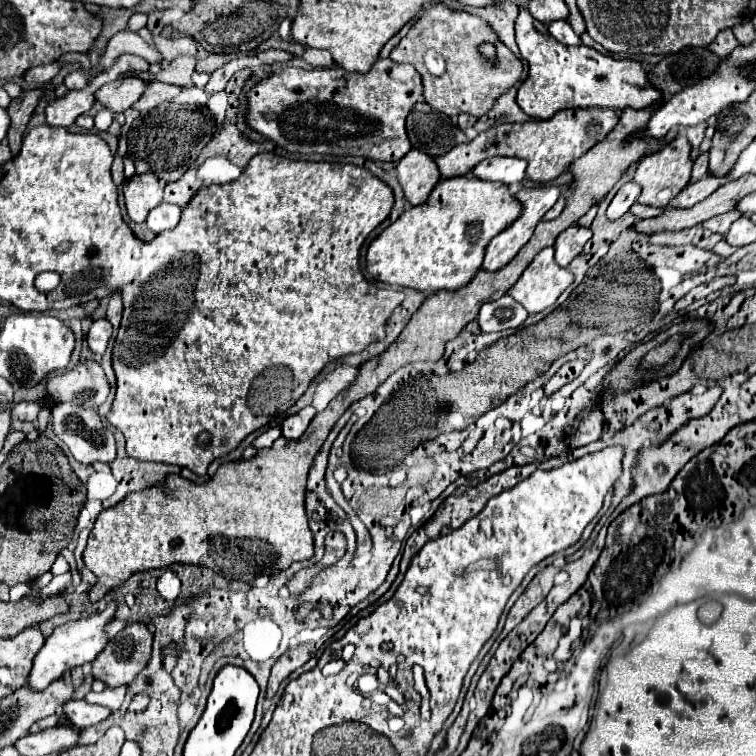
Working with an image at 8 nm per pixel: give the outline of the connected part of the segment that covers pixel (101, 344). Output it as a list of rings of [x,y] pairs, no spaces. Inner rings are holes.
[[[106,318],[92,322],[90,332],[88,332],[90,350],[94,354],[104,354],[104,350],[108,346],[108,340],[110,340],[110,334],[112,334],[112,324]]]

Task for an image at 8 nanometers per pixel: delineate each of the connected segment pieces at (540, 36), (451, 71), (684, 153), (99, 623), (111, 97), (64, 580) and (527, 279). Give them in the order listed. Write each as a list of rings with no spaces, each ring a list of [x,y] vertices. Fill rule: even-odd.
[[[520,10],[516,18],[516,44],[520,56],[528,62],[528,78],[518,88],[518,106],[532,118],[552,118],[564,108],[614,108],[644,110],[652,104],[662,106],[664,94],[650,84],[648,70],[636,60],[618,60],[604,56],[588,46],[564,46],[548,32],[546,24],[538,24],[528,10]]]
[[[432,2],[426,8],[426,14],[416,20],[410,28],[410,32],[400,40],[400,44],[390,52],[390,58],[398,64],[412,64],[418,74],[422,76],[424,84],[424,100],[434,108],[448,116],[458,116],[462,112],[478,116],[480,104],[480,92],[498,92],[498,90],[510,90],[514,82],[522,74],[520,60],[496,38],[492,28],[478,16],[466,14],[466,12],[452,12],[446,6]],[[490,42],[496,48],[496,62],[480,62],[478,46]],[[428,50],[436,50],[446,60],[446,72],[442,76],[432,76],[424,66],[424,54]]]
[[[678,136],[662,150],[640,160],[634,174],[634,182],[642,186],[638,202],[648,206],[664,206],[664,200],[658,198],[664,188],[668,188],[672,196],[678,196],[678,192],[682,192],[682,188],[688,184],[694,166],[690,150],[692,146],[688,138]]]
[[[116,602],[108,604],[106,610],[102,610],[100,614],[94,614],[94,616],[88,616],[88,618],[82,618],[82,620],[76,620],[76,622],[66,622],[62,626],[58,626],[50,638],[46,638],[44,646],[38,650],[38,654],[34,656],[34,662],[32,662],[32,670],[26,678],[26,686],[32,690],[32,692],[40,692],[44,688],[48,688],[54,680],[62,678],[66,672],[70,672],[72,668],[76,666],[82,666],[86,662],[92,662],[106,646],[106,634],[104,634],[104,626],[114,620],[114,610],[116,610]]]
[[[126,76],[126,78],[120,78],[116,82],[104,84],[98,90],[96,100],[100,100],[106,108],[110,108],[110,112],[124,112],[134,102],[140,100],[146,86],[148,86],[146,80],[142,80],[138,76]]]
[[[66,572],[66,574],[62,574],[62,576],[56,576],[56,578],[46,586],[46,588],[42,588],[42,590],[40,590],[40,596],[46,598],[46,596],[50,596],[50,594],[62,592],[62,590],[68,588],[70,584],[72,584],[72,574]]]
[[[550,246],[534,256],[508,294],[514,296],[528,314],[536,314],[550,308],[572,282],[572,272],[554,262],[554,248]]]

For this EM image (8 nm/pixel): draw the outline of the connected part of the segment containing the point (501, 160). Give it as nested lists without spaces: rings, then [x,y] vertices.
[[[504,156],[488,158],[476,164],[472,168],[472,174],[478,180],[496,180],[496,182],[510,186],[510,184],[518,184],[524,180],[526,162],[520,158],[504,158]]]

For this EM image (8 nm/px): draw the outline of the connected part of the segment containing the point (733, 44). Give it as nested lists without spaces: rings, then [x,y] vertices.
[[[722,30],[716,38],[714,38],[714,42],[710,44],[710,50],[712,52],[718,52],[718,56],[728,56],[734,48],[738,48],[740,46],[740,42],[734,38],[734,34],[732,34],[732,30]]]

